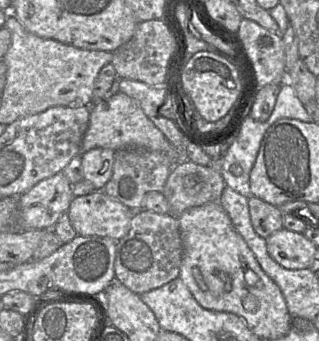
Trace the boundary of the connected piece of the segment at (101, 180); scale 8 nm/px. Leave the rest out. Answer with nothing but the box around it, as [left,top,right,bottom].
[81,148,115,190]

